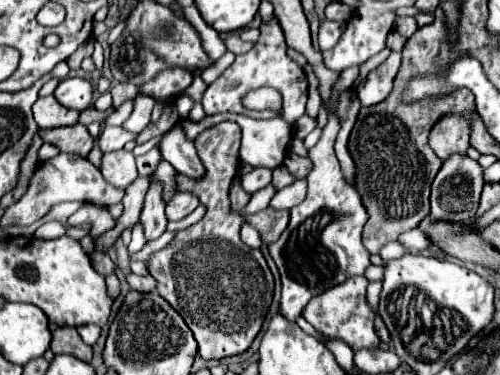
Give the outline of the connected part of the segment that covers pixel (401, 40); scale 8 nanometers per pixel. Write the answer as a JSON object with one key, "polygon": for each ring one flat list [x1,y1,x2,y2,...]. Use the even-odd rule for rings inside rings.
{"polygon":[[391,31,389,33,389,37,387,37,387,47,391,49,391,51,397,51,397,53,401,53,403,51,403,47,405,47,405,37,401,37,397,31]]}

